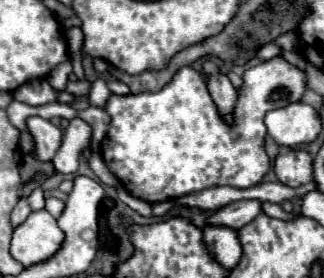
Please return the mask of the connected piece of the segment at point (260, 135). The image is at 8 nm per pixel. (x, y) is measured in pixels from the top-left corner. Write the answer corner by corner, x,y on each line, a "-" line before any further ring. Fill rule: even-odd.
274,57
270,61
258,63
256,67
244,71
242,87
236,89
238,99
232,111
234,123
226,123
220,117
206,89
206,83
202,81
202,75
194,67
180,67
172,77
172,81
156,93
110,95
110,99
104,105
106,113
110,115
110,125
100,143
100,155
106,167
124,185
124,189
130,195
150,205
168,199
178,199
190,193
198,193
216,185
230,185
238,189
254,187
262,181
262,177
270,169
270,159
264,151
264,137
266,137
264,115
272,109
280,109
286,107
288,103
300,101
304,87
306,87
306,73
296,69
282,57

